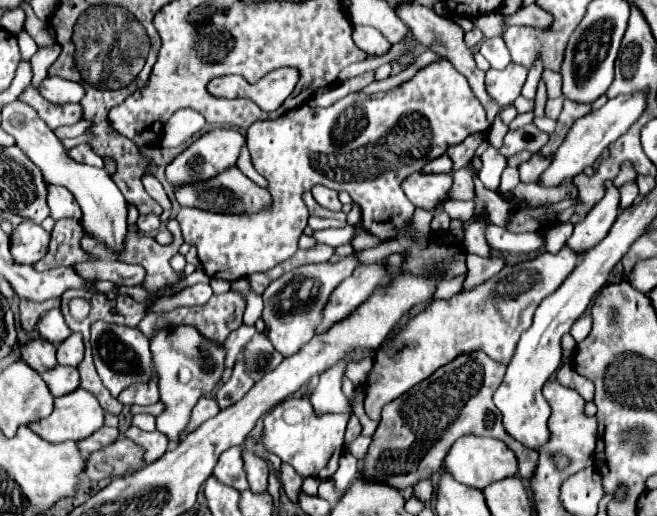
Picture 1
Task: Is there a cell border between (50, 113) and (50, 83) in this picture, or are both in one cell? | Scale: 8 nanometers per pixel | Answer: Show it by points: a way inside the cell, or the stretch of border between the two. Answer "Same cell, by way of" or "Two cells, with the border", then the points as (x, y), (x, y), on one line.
Two cells, with the border (38, 89), (40, 91), (40, 94), (45, 99), (48, 99), (50, 102), (65, 103), (72, 101)

